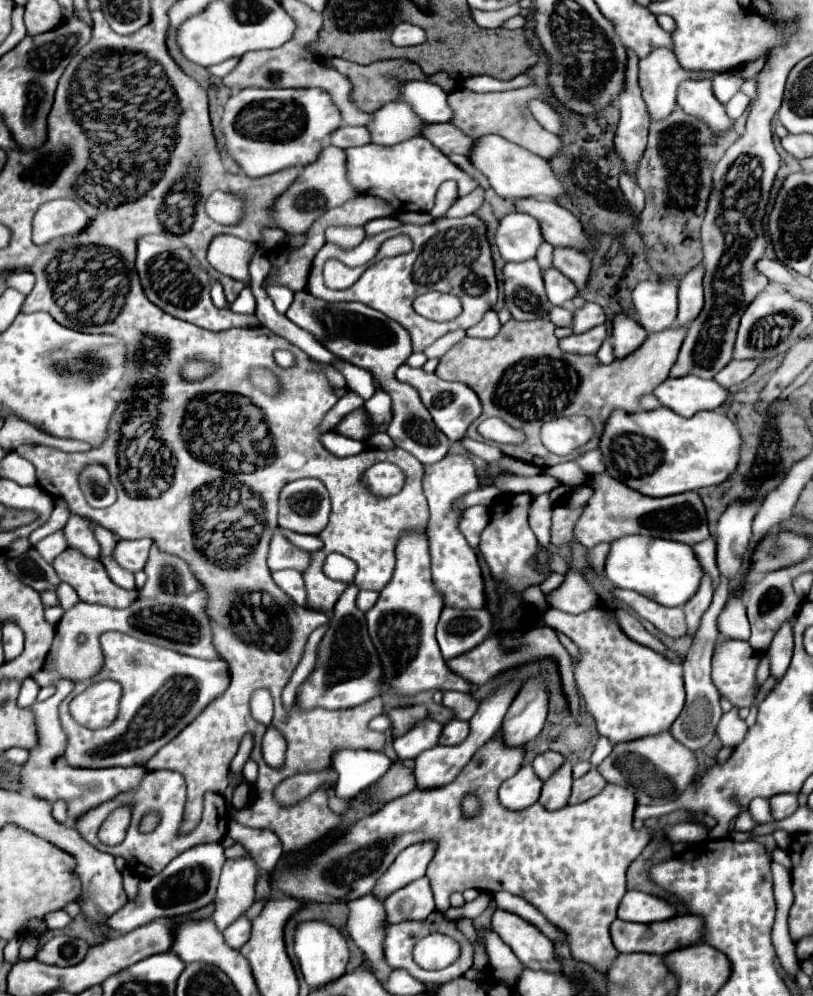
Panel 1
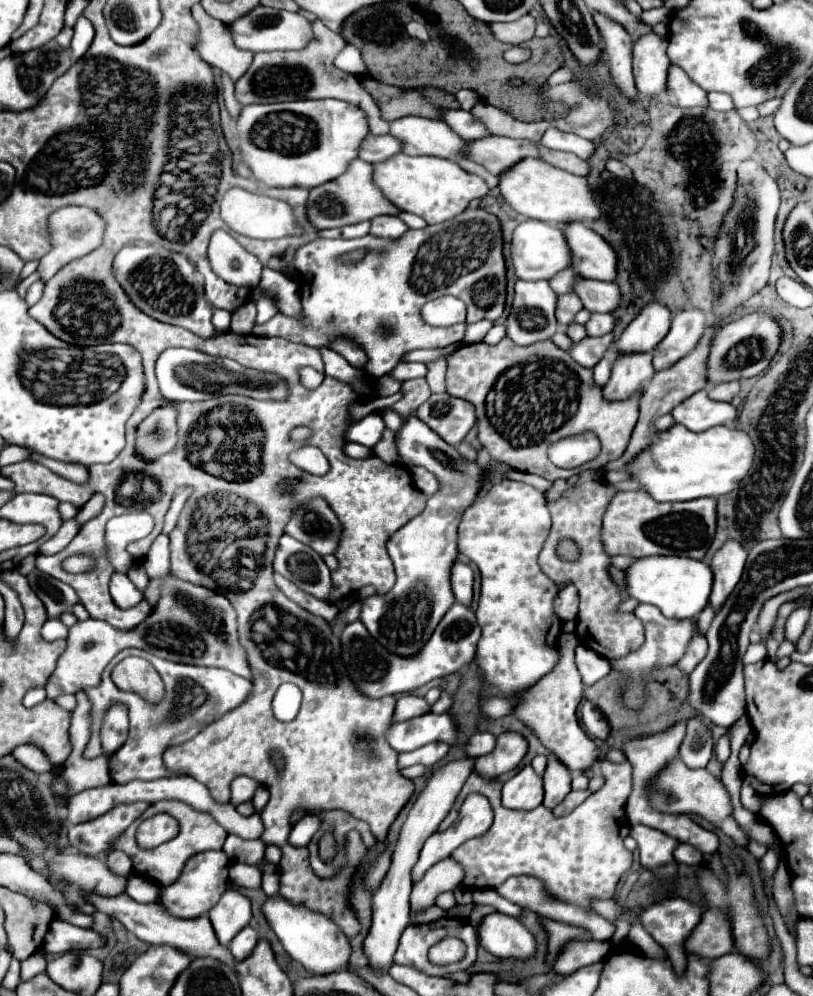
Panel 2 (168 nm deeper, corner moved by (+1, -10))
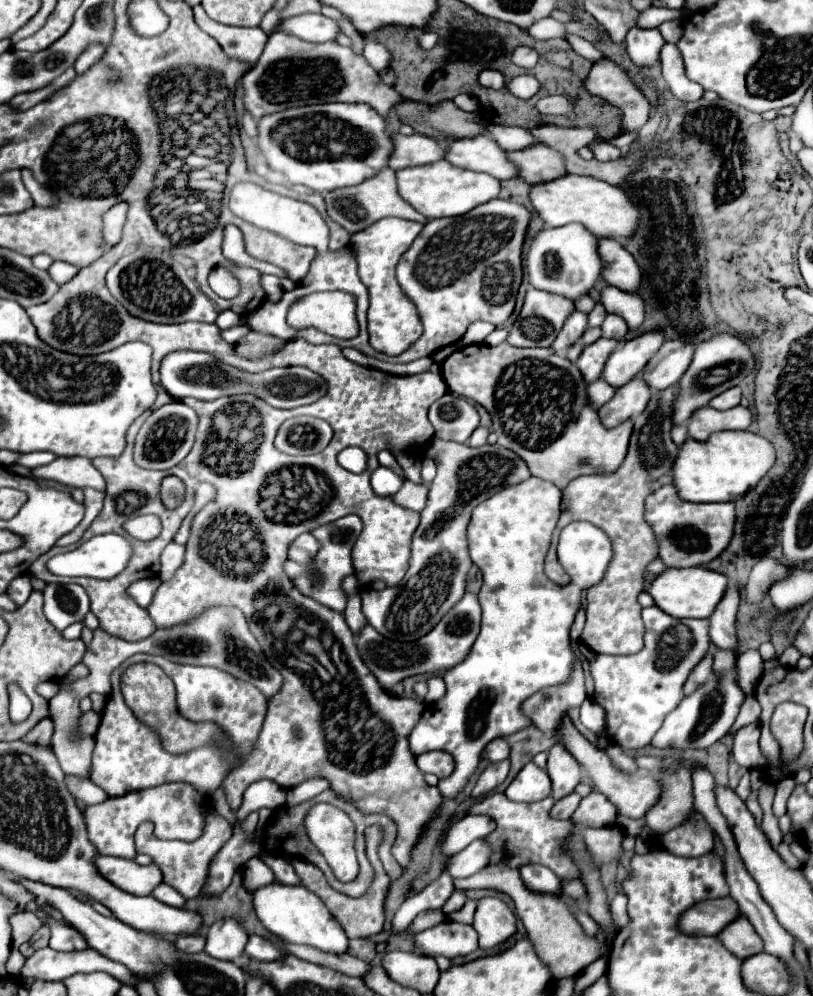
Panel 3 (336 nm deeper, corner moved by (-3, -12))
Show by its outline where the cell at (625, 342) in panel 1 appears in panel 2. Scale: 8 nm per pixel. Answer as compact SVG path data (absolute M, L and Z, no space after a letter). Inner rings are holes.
M618 354L612 366L612 376L604 386L608 400L624 400L644 388L654 376L652 354Z

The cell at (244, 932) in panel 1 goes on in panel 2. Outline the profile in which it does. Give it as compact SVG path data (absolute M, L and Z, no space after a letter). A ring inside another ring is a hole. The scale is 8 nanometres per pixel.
M246 926L246 928L240 930L240 932L234 936L234 940L230 942L230 952L232 952L234 958L240 962L240 960L244 960L244 958L254 950L256 942L258 942L258 932L256 932L254 928Z

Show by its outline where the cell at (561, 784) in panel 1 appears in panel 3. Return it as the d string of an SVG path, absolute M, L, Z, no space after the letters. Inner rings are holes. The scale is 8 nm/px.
M554 744L548 750L548 764L546 772L552 780L552 798L560 800L574 792L576 784L580 782L580 764L578 760L564 748L564 744Z

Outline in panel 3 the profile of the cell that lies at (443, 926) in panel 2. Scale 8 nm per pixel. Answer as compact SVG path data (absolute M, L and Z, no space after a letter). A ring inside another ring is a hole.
M446 920L416 934L414 944L418 950L426 952L426 956L442 954L446 958L456 958L474 952L478 948L478 936L472 926Z

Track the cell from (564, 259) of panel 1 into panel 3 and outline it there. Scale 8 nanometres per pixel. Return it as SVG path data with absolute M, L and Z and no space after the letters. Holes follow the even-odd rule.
M606 286L602 290L602 306L610 314L618 314L626 320L630 330L638 330L644 324L646 312L644 312L644 300L638 294L622 292L614 286Z

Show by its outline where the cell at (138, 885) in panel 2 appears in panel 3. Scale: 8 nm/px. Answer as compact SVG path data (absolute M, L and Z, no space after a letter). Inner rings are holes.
M160 884L154 892L152 892L152 896L156 898L156 900L160 900L160 902L164 902L164 904L170 904L170 906L184 906L184 896L180 896L172 886L168 886L168 884Z

